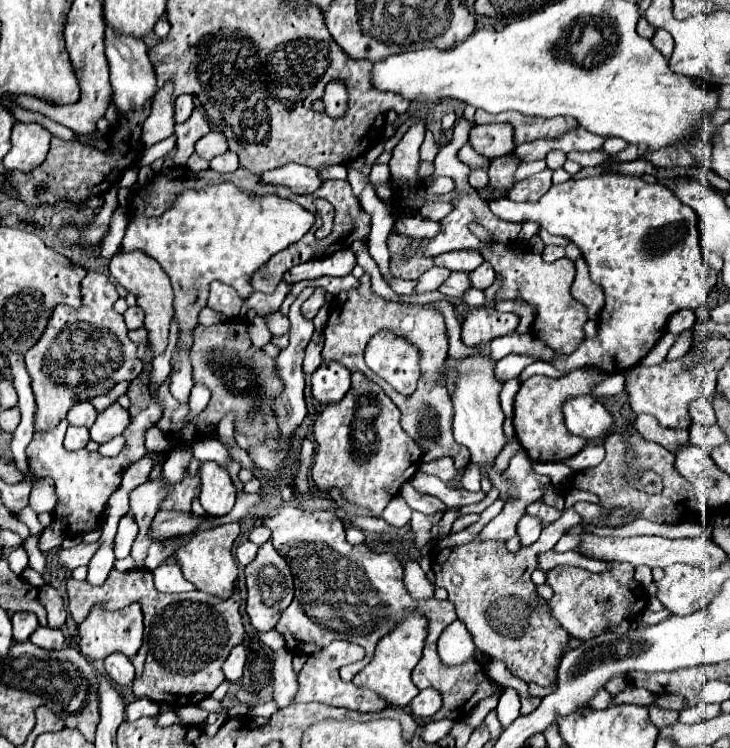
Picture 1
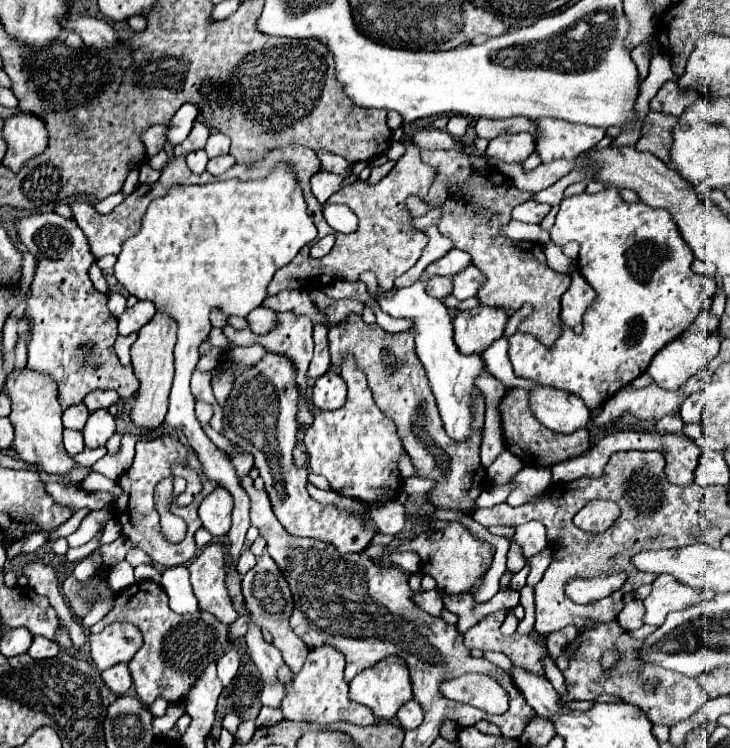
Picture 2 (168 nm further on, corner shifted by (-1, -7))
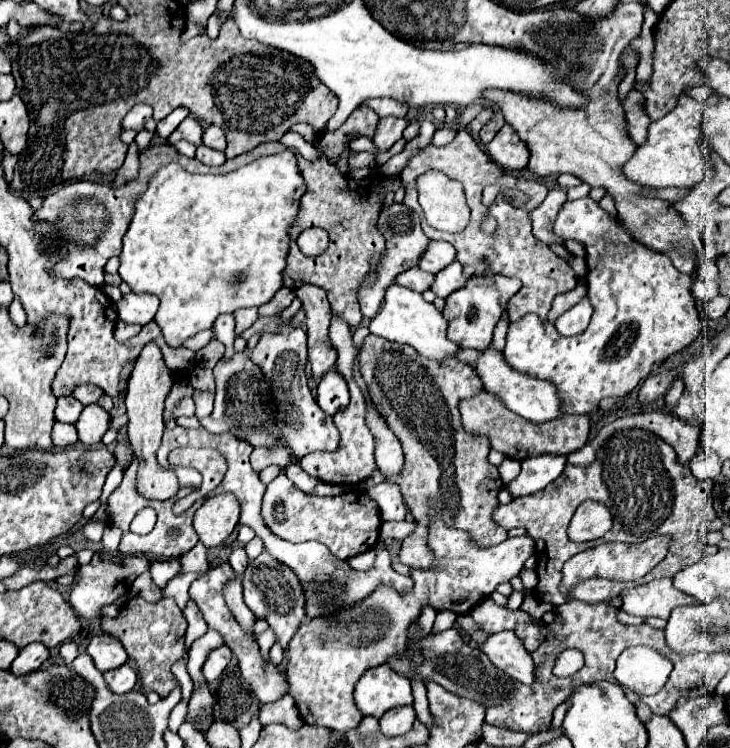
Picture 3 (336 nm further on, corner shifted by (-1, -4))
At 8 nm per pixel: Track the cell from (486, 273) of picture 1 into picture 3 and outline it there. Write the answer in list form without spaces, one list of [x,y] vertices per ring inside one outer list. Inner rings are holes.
[[[453,261],[449,267],[443,267],[437,275],[435,275],[435,281],[433,281],[433,287],[431,291],[437,295],[437,297],[447,297],[451,295],[453,291],[461,289],[465,285],[465,277],[463,277],[463,271],[461,271],[461,265],[457,261]]]

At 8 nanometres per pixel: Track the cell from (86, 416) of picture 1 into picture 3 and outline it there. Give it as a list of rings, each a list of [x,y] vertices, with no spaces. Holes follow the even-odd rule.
[[[71,395],[59,397],[57,407],[55,407],[55,419],[61,423],[77,423],[81,411],[83,411],[83,405],[77,399],[73,399]]]

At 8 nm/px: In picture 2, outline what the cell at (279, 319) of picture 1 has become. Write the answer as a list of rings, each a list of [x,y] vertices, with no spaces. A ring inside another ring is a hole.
[[[259,306],[257,310],[253,310],[253,312],[247,316],[249,328],[251,328],[255,334],[267,334],[267,332],[273,330],[273,326],[277,324],[277,316],[279,316],[277,312]]]

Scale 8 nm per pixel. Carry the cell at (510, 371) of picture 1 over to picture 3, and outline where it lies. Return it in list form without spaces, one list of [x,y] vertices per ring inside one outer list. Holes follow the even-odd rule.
[[[585,197],[565,203],[555,221],[555,231],[563,239],[581,241],[587,249],[587,295],[595,309],[591,323],[581,335],[563,337],[557,333],[553,323],[541,321],[537,315],[529,313],[517,323],[509,323],[503,355],[513,369],[551,381],[557,387],[563,413],[589,415],[599,407],[603,397],[623,397],[631,393],[653,371],[655,363],[665,361],[695,341],[701,333],[701,321],[691,295],[691,277],[679,273],[667,255],[649,251],[645,245],[637,243],[617,219],[599,207],[597,201]]]

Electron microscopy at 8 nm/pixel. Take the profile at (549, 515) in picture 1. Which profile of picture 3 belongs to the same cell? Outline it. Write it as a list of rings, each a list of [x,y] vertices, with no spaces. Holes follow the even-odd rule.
[[[439,517],[429,523],[427,547],[435,553],[437,565],[431,569],[411,569],[413,587],[409,591],[399,593],[393,591],[393,587],[381,585],[363,603],[341,609],[325,627],[323,617],[303,619],[287,647],[289,693],[295,699],[303,723],[333,731],[355,729],[363,719],[353,701],[355,683],[367,669],[383,665],[391,657],[403,657],[407,649],[407,629],[419,619],[425,605],[431,605],[435,611],[449,609],[457,615],[467,615],[471,607],[487,599],[497,585],[517,577],[525,561],[535,553],[535,543],[529,535],[509,537],[493,547],[479,547],[469,533],[445,527]]]

